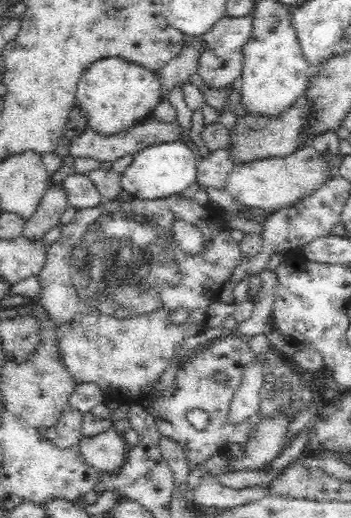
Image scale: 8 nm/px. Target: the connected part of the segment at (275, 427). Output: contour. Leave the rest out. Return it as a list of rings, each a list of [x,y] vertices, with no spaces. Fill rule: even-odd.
[[[276,416],[272,420],[264,420],[258,425],[258,432],[251,437],[244,448],[241,458],[227,456],[228,472],[243,470],[268,469],[273,460],[278,457],[289,444],[290,437],[286,435],[289,428],[286,416]]]

